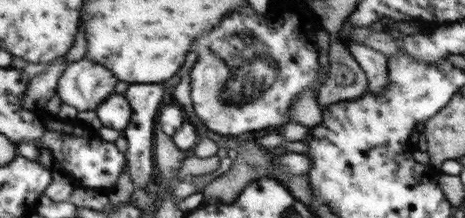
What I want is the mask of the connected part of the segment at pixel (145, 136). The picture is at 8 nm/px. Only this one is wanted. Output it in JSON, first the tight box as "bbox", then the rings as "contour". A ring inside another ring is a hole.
{"bbox":[121,83,164,190],"contour":[[[131,83],[123,94],[128,101],[133,114],[130,115],[130,123],[121,135],[126,139],[126,151],[123,154],[126,160],[127,173],[131,182],[138,188],[148,190],[154,186],[151,181],[151,176],[154,173],[153,163],[153,146],[151,135],[151,126],[155,115],[158,115],[158,110],[161,108],[160,103],[164,99],[164,85],[162,83]]]}

